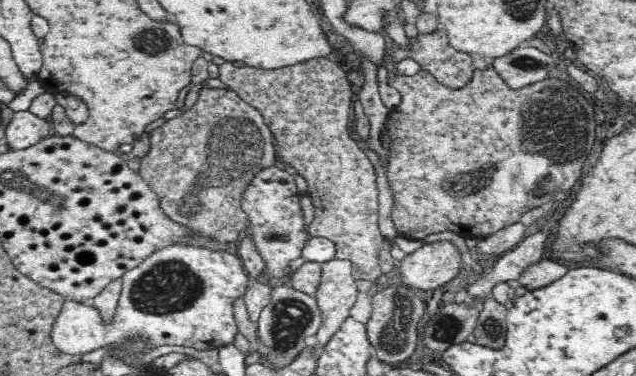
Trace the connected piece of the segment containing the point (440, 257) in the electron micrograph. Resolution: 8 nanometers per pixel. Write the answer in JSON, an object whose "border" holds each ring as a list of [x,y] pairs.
{"border":[[[448,241],[424,244],[399,261],[399,280],[415,290],[434,290],[462,275],[459,251]]]}

